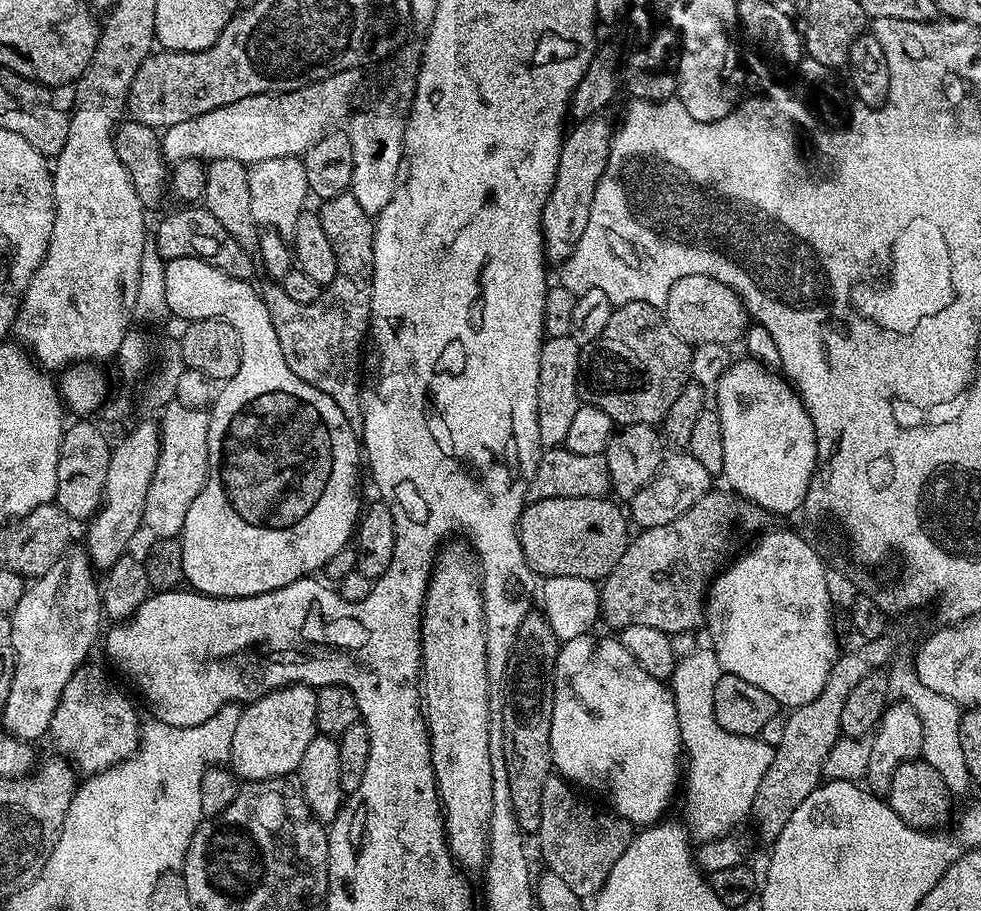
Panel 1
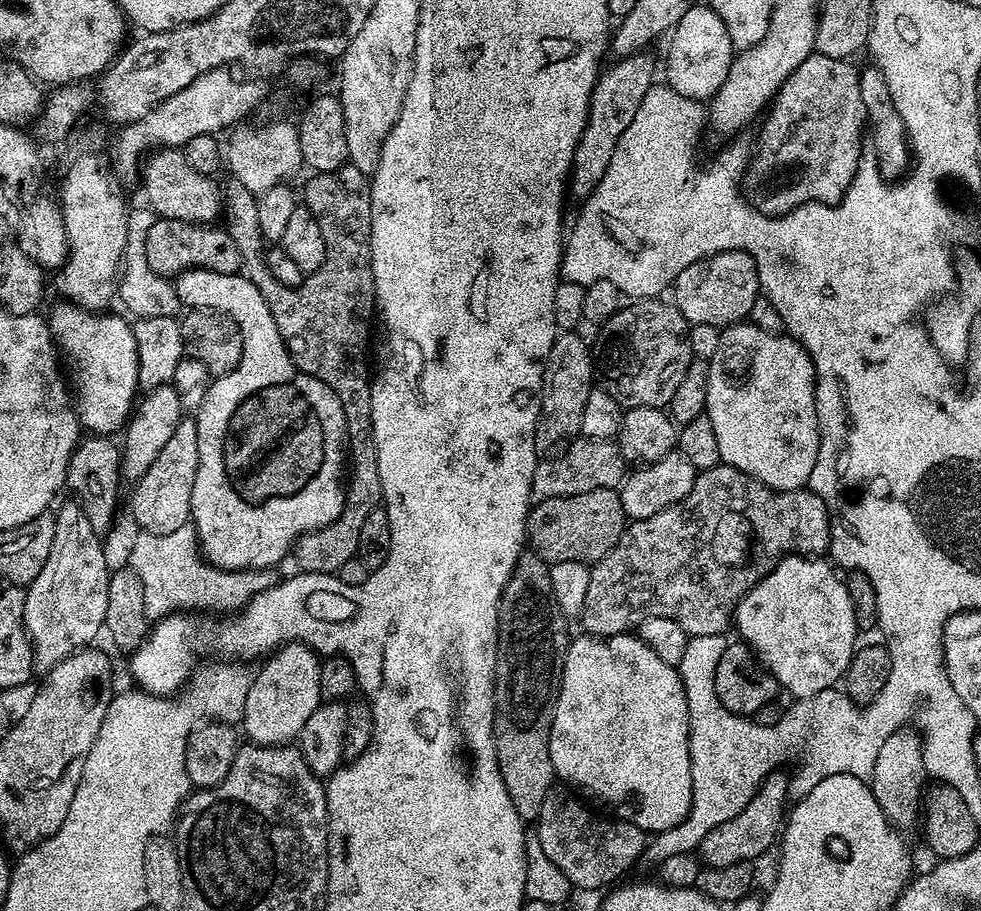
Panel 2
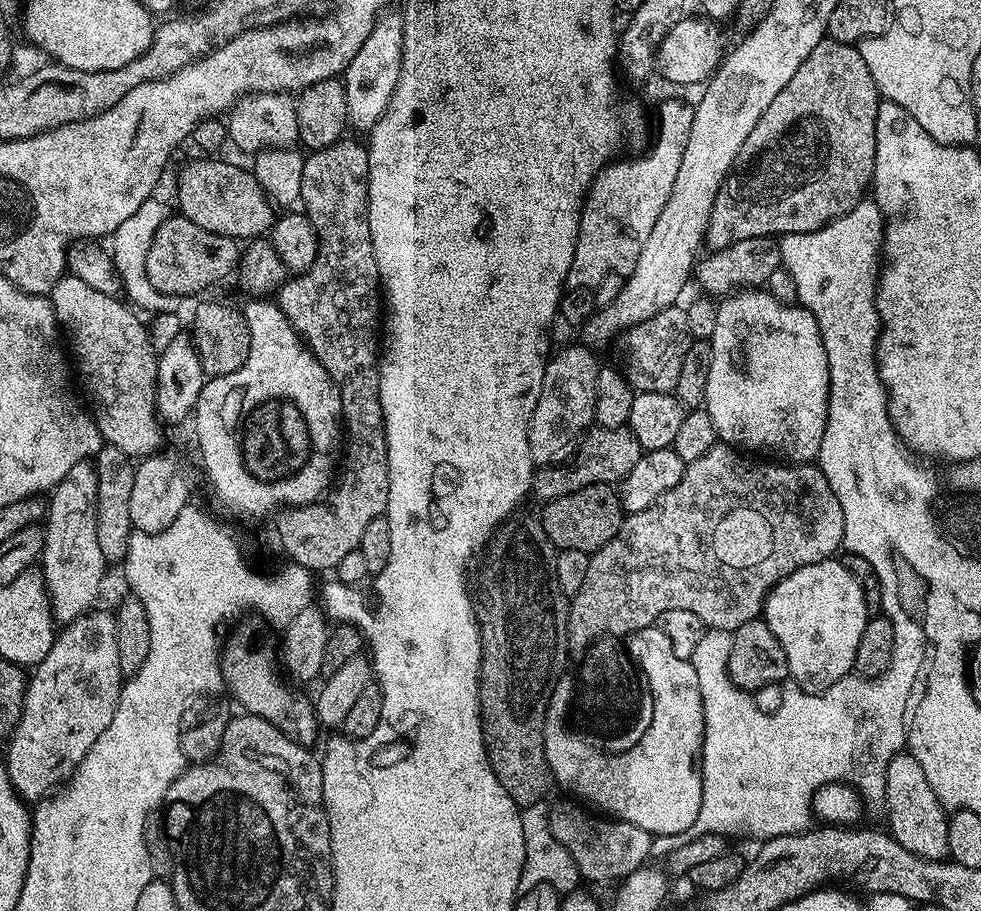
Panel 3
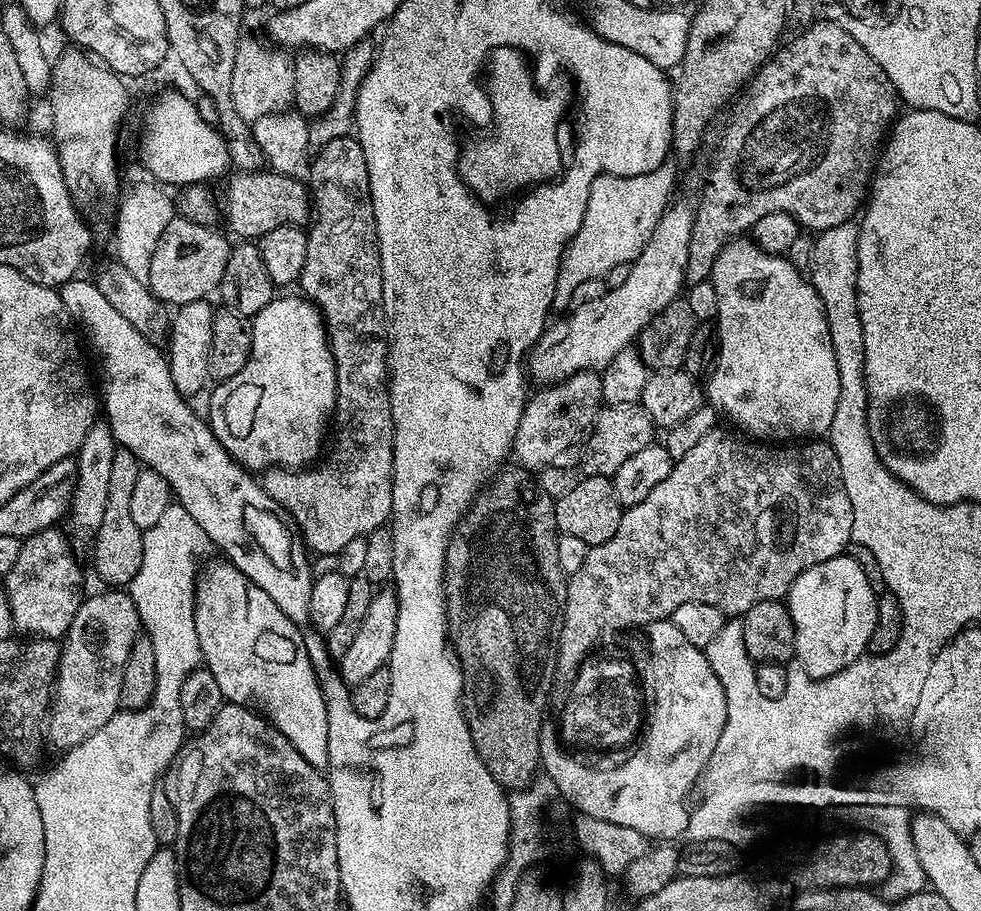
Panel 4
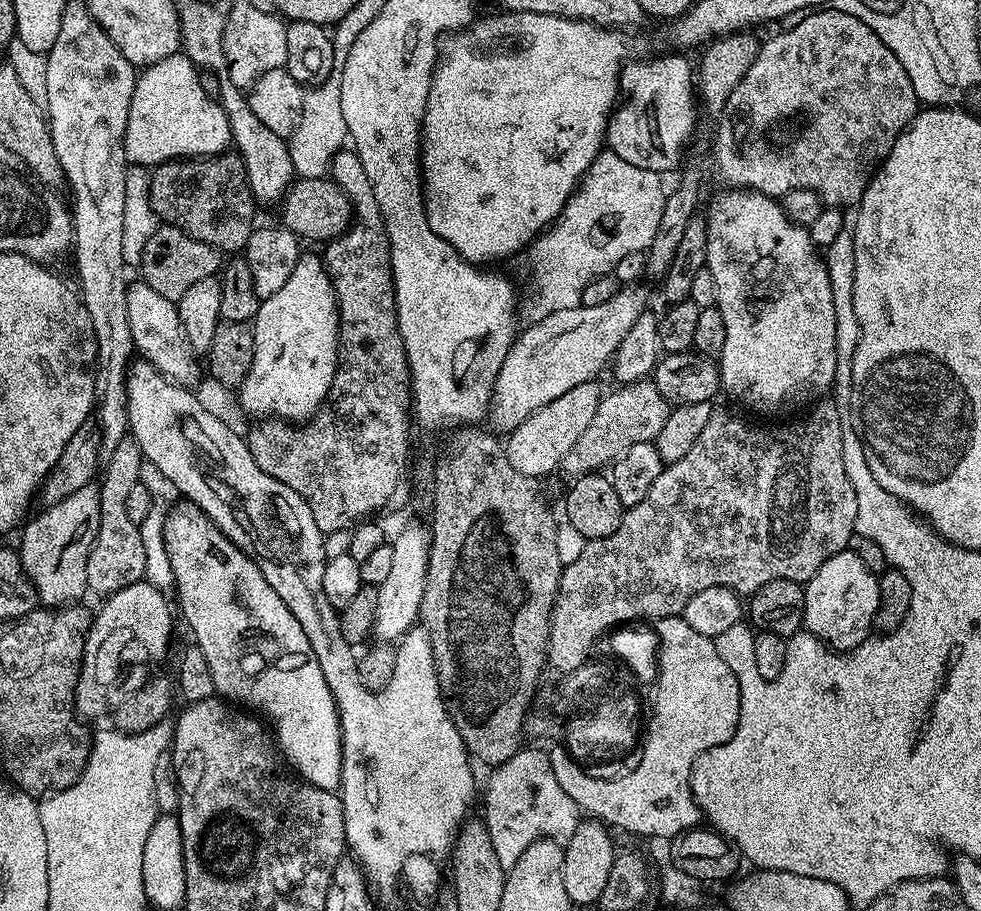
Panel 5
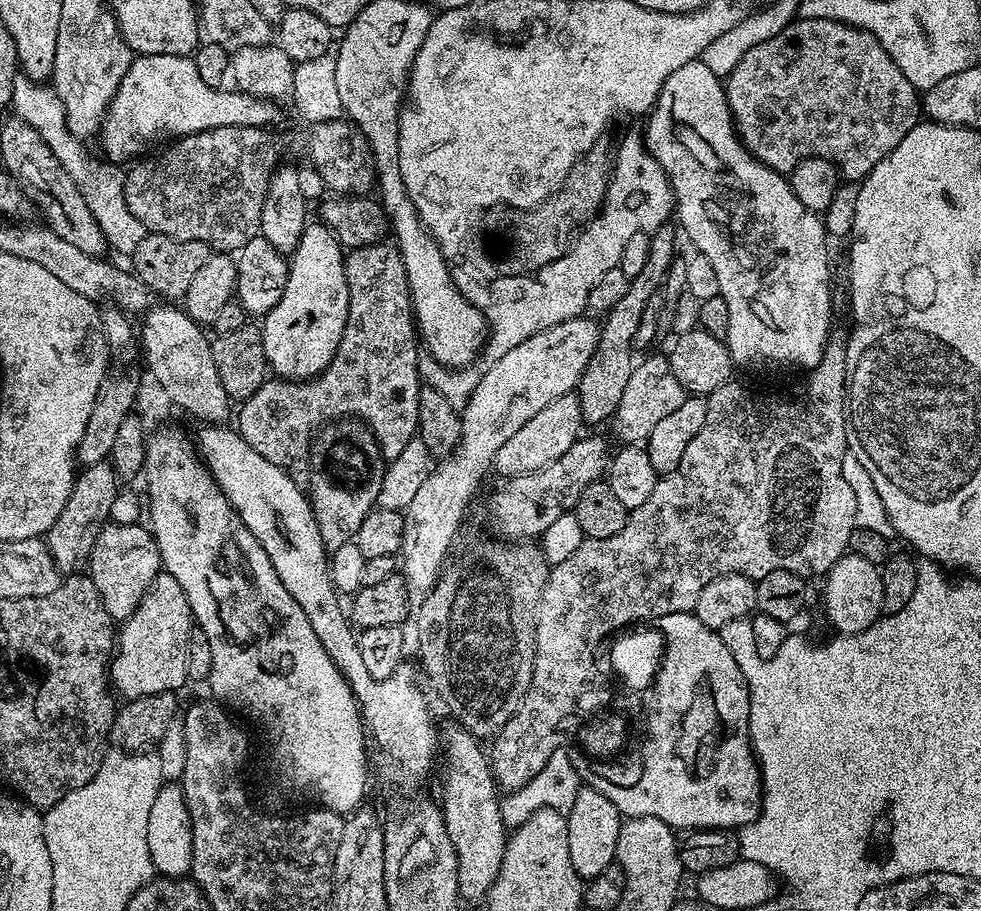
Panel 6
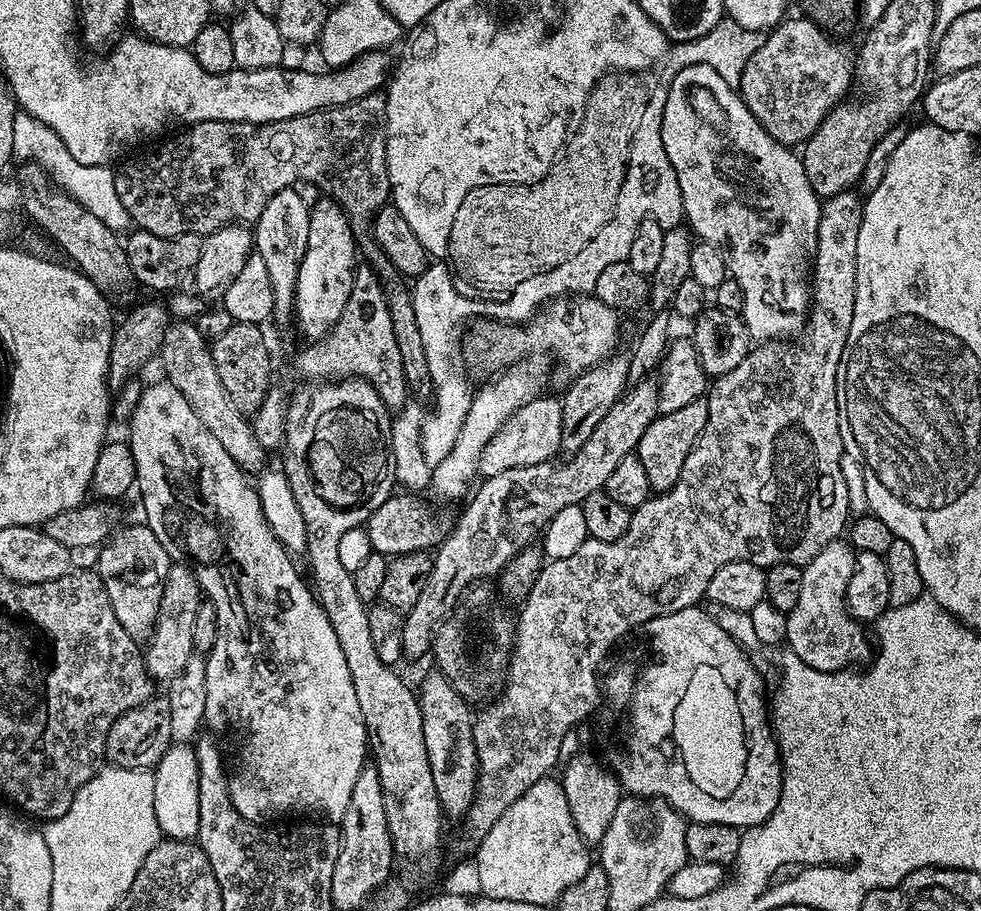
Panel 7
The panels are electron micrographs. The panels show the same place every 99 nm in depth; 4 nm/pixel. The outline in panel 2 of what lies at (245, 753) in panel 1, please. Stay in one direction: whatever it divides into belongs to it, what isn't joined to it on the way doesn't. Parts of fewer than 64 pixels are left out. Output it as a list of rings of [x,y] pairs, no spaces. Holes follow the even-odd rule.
[[[298,642],[284,645],[271,655],[256,673],[251,684],[250,693],[246,696],[246,710],[243,712],[242,730],[244,728],[251,743],[264,747],[279,747],[295,741],[310,715],[321,704],[321,659],[319,655]]]

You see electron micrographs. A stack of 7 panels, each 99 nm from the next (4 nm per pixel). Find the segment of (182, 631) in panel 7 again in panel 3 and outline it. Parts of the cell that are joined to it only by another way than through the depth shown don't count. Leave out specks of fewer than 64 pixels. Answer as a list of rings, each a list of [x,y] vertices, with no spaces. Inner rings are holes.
[[[93,610],[86,616],[79,616],[71,624],[63,625],[62,631],[50,646],[50,654],[46,654],[46,658],[42,658],[42,662],[35,665],[27,677],[24,690],[24,705],[20,711],[20,721],[17,722],[16,729],[7,737],[8,757],[3,757],[2,760],[2,763],[7,768],[8,778],[12,783],[13,790],[25,802],[39,802],[45,799],[49,794],[55,793],[71,777],[72,773],[76,771],[76,768],[82,762],[82,758],[86,758],[90,746],[94,746],[94,742],[98,742],[98,734],[102,734],[102,730],[106,730],[106,726],[110,726],[110,718],[118,706],[122,677],[120,667],[118,666],[118,642],[114,639],[114,616],[111,611],[100,611]]]

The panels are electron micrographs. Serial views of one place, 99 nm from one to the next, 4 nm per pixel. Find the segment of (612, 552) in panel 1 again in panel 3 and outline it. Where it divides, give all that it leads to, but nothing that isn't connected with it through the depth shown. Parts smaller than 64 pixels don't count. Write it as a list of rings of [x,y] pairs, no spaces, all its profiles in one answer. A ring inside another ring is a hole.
[[[591,484],[582,490],[574,490],[574,494],[566,494],[562,498],[554,498],[543,505],[544,508],[538,513],[541,526],[546,530],[546,538],[550,538],[552,545],[557,550],[582,550],[589,554],[597,552],[622,526],[625,511],[620,507],[620,497],[617,489],[611,484]]]

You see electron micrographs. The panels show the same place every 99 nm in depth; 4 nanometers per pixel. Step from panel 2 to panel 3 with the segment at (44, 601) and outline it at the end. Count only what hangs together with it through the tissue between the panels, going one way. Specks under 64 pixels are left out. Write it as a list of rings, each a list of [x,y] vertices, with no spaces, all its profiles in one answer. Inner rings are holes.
[[[91,459],[78,462],[66,478],[51,489],[46,500],[46,515],[42,521],[44,529],[44,555],[42,575],[44,589],[52,603],[52,615],[61,625],[71,624],[79,616],[86,616],[97,607],[100,587],[104,584],[106,561],[98,547],[96,529],[96,499],[98,478],[96,466]]]

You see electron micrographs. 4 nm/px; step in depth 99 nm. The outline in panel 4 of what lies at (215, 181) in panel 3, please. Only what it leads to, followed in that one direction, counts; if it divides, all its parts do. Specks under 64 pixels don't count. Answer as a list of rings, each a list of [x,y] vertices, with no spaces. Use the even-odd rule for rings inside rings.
[[[271,170],[237,171],[232,175],[227,177],[228,185],[224,188],[222,220],[228,223],[227,231],[233,237],[236,235],[240,236],[236,238],[259,238],[270,234],[270,230],[278,230],[278,226],[304,226],[309,223],[313,215],[312,198],[303,179],[281,176],[279,172]]]

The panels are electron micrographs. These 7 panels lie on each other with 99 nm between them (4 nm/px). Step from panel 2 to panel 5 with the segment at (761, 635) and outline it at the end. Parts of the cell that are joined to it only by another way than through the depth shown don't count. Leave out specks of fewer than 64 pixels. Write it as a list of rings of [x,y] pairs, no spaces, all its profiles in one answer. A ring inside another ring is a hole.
[[[847,550],[835,552],[804,584],[803,627],[823,640],[829,649],[840,654],[858,647],[869,639],[868,631],[873,631],[876,612],[880,609],[880,582],[878,576],[867,568],[858,555]]]

